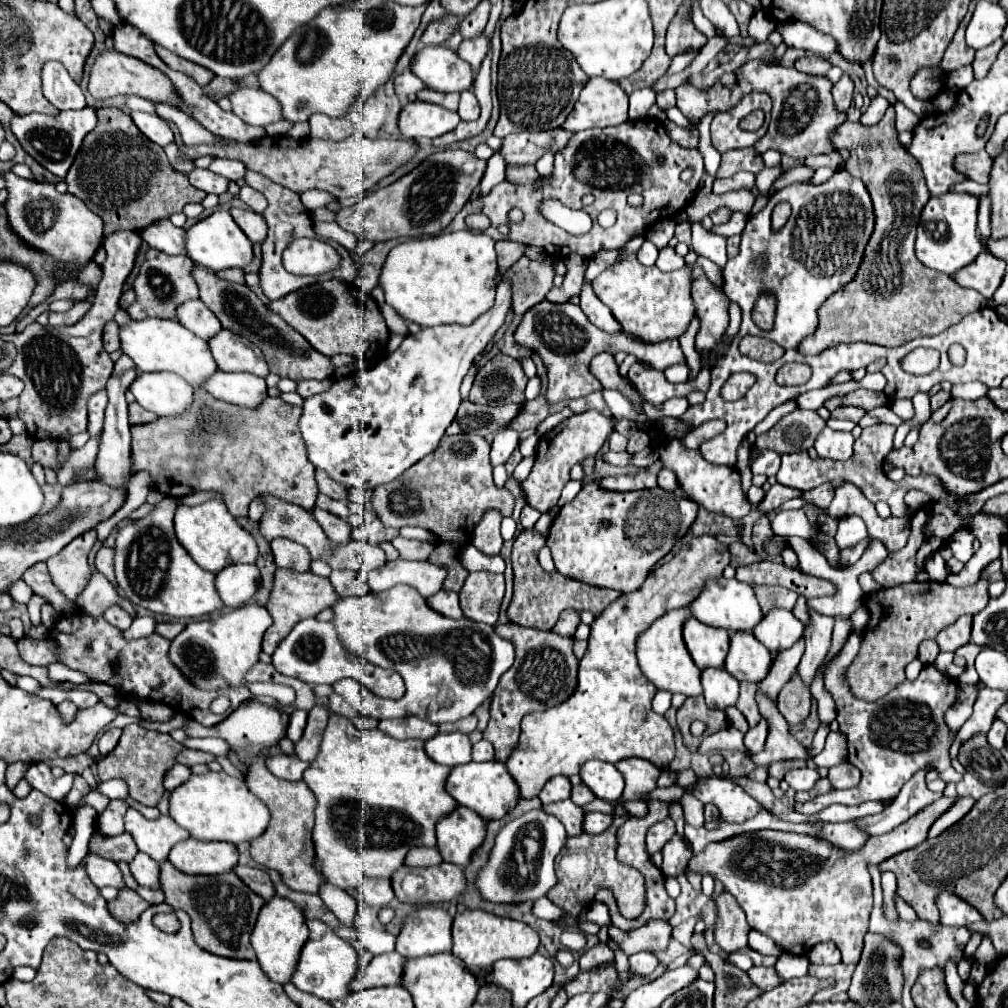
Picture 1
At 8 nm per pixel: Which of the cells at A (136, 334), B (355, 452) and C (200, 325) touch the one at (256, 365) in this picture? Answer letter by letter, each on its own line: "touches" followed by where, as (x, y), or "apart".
A: touches (212, 355)
B: apart
C: touches (214, 334)

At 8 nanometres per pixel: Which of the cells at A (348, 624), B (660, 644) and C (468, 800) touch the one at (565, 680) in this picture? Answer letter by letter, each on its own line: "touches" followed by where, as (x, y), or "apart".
A: touches (513, 661)
B: apart
C: touches (499, 761)

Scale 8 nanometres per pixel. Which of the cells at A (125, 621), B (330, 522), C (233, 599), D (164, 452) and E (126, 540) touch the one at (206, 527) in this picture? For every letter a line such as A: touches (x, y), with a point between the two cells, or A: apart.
A: apart
B: apart
C: touches (234, 563)
D: touches (227, 509)
E: touches (185, 548)

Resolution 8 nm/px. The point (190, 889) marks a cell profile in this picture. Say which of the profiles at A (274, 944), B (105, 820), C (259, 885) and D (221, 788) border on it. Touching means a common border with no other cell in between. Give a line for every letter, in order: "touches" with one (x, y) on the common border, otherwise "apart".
A: touches (251, 933)
B: apart
C: touches (248, 886)
D: apart

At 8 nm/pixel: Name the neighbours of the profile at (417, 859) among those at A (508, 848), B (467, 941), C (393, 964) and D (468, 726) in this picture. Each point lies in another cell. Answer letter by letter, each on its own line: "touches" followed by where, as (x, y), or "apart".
A: apart
B: apart
C: apart
D: apart

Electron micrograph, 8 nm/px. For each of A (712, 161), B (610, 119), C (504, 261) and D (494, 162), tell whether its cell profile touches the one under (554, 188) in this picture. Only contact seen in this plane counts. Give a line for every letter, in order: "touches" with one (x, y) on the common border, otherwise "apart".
A: touches (702, 157)
B: touches (600, 127)
C: touches (517, 241)
D: touches (493, 186)

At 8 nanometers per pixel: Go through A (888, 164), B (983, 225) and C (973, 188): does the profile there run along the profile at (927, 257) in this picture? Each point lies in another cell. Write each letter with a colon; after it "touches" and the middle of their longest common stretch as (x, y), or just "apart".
A: touches (914, 244)
B: touches (976, 225)
C: touches (965, 192)

